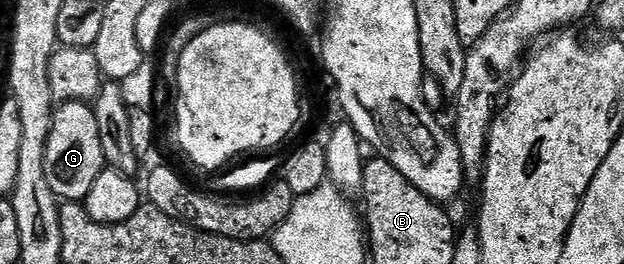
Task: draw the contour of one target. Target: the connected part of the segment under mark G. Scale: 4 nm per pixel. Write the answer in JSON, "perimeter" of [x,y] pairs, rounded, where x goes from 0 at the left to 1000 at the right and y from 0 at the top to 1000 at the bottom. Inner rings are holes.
{"perimeter":[[[99,386],[83,420],[83,481],[74,545],[74,682],[80,682],[80,712],[91,754],[103,765],[133,769],[135,746],[151,712],[151,682],[170,636],[163,530],[157,515],[157,455],[151,455],[146,398],[138,386]]]}

